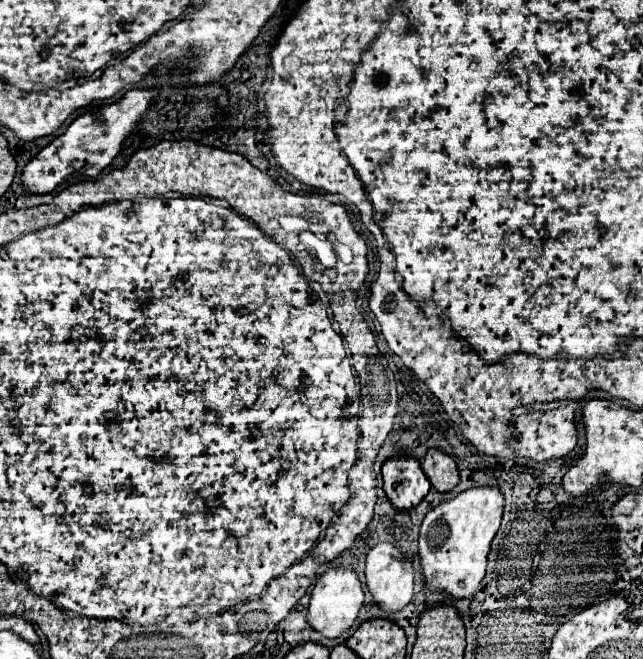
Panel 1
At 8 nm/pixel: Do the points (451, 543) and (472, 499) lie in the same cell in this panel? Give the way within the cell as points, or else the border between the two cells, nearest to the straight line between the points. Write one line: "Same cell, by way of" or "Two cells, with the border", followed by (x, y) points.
Same cell, by way of (461, 520)

